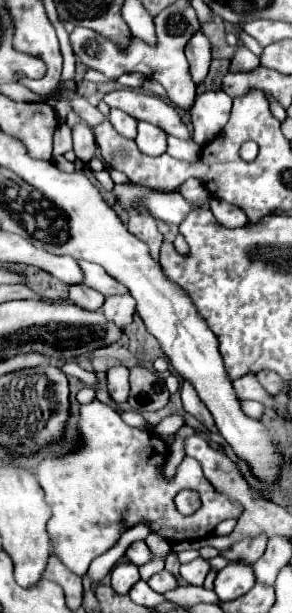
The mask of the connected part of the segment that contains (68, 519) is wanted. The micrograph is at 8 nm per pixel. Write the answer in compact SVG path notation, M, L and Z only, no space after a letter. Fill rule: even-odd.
M99 400L81 404L77 428L79 444L71 452L37 464L37 478L45 490L45 502L51 506L47 532L53 550L77 576L83 576L93 558L107 552L125 530L141 520L149 520L151 532L169 542L179 542L209 536L219 522L239 516L239 508L211 486L193 458L183 458L175 478L165 482L165 442L151 432L127 426L111 406ZM183 488L193 488L201 494L201 508L191 516L179 514L173 502Z

